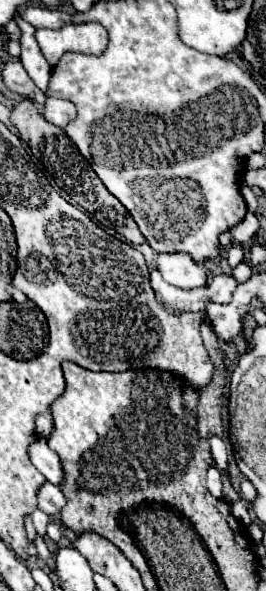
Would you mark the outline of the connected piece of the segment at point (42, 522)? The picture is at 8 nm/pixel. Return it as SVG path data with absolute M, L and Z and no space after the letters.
M36 509L36 511L32 513L32 523L34 523L36 533L44 539L44 537L46 537L46 527L48 527L48 523L50 523L50 517L48 517L44 511Z

